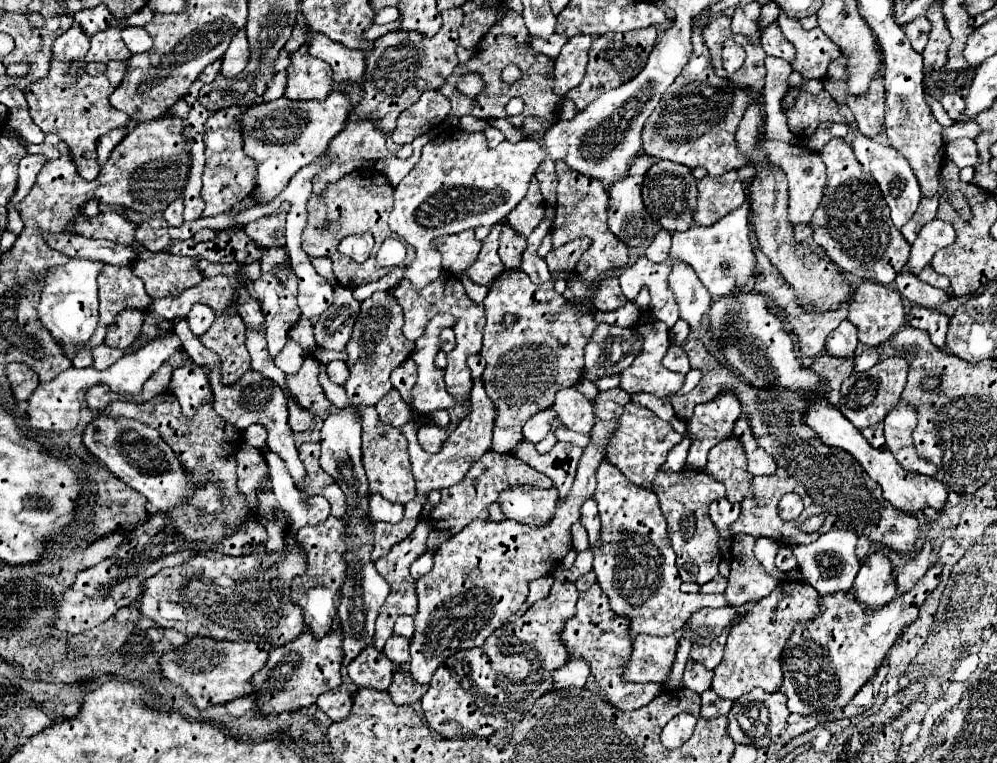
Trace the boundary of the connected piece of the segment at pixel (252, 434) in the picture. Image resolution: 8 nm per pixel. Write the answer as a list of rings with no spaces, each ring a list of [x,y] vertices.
[[[255,423],[245,429],[245,443],[251,447],[265,447],[267,443],[267,427],[261,423]]]

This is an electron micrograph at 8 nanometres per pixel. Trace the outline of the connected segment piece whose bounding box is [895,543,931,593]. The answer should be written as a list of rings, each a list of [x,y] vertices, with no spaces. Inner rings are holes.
[[[923,545],[923,549],[905,565],[899,569],[897,575],[897,593],[907,593],[909,589],[913,589],[913,585],[927,573],[927,569],[931,567],[931,545]]]

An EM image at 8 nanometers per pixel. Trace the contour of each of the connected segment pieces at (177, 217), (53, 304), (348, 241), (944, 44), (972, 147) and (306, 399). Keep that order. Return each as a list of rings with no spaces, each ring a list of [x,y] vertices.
[[[177,197],[165,211],[163,211],[163,217],[169,225],[173,227],[179,227],[183,223],[183,199]]]
[[[71,257],[65,265],[51,267],[47,271],[41,299],[39,299],[39,321],[47,327],[47,331],[61,343],[61,345],[75,345],[75,343],[87,343],[97,327],[97,277],[103,273],[105,263],[83,259],[83,257]]]
[[[371,233],[351,235],[339,243],[339,251],[349,255],[351,259],[367,259],[371,253],[371,247],[373,247],[373,235]]]
[[[935,1],[929,5],[927,15],[931,21],[931,33],[929,33],[929,43],[923,51],[923,61],[925,61],[925,73],[931,73],[935,69],[941,69],[947,63],[947,51],[951,45],[951,35],[947,31],[943,11],[941,11],[941,1]]]
[[[959,139],[953,141],[951,145],[945,145],[945,155],[959,167],[967,167],[971,165],[973,169],[977,169],[981,165],[981,157],[977,153],[977,145],[971,139]]]
[[[307,357],[297,375],[287,375],[289,393],[297,397],[297,403],[309,409],[313,415],[325,415],[331,403],[327,401],[321,385],[317,383],[317,361]]]

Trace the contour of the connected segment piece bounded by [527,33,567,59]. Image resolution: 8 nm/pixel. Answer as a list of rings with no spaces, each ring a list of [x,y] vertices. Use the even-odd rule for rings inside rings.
[[[553,33],[549,39],[531,37],[531,41],[529,41],[527,45],[529,45],[529,49],[531,49],[531,51],[535,51],[535,53],[543,53],[543,55],[547,55],[547,57],[555,59],[555,57],[559,55],[559,51],[561,51],[561,47],[563,47],[565,43],[567,43],[567,37]]]

